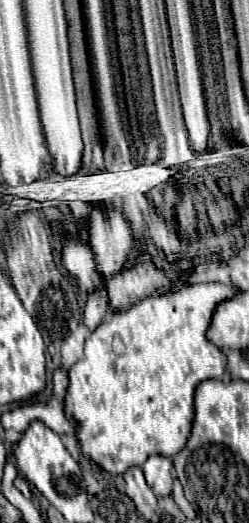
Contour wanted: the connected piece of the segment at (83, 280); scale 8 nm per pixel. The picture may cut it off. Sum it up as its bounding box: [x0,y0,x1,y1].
[63,240,103,292]

